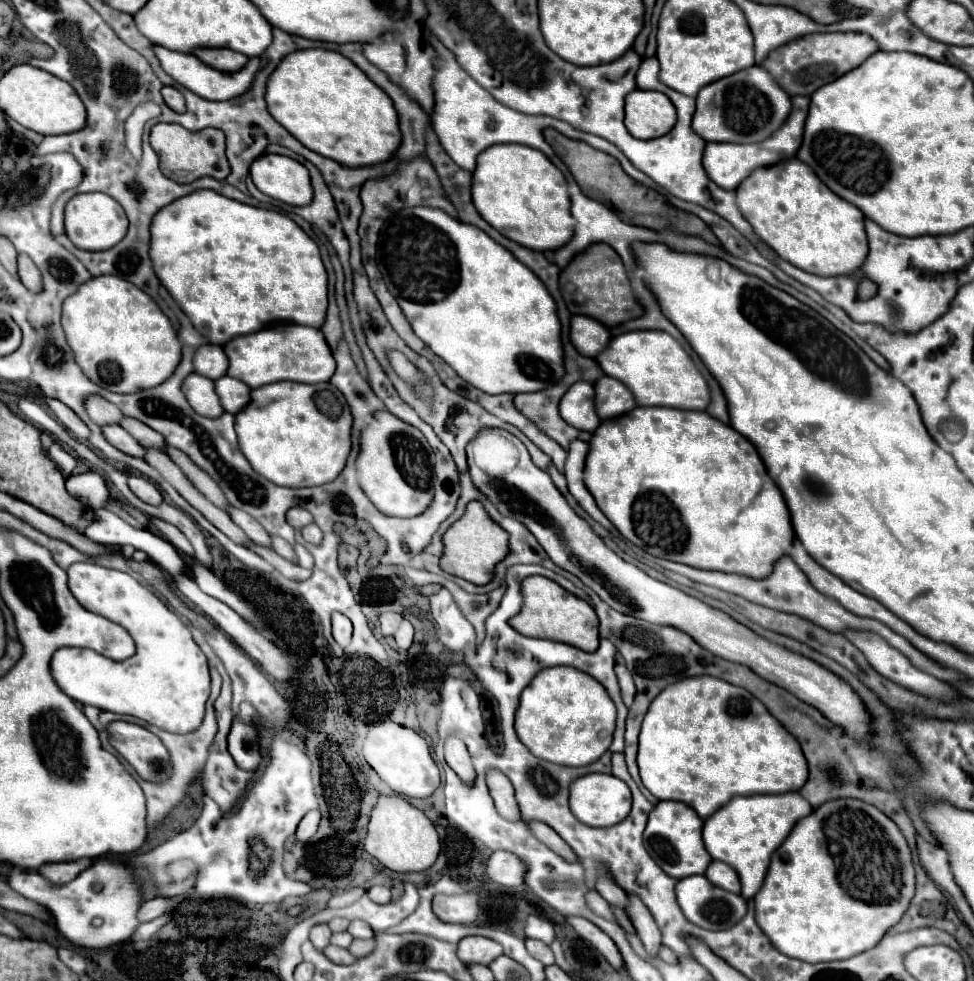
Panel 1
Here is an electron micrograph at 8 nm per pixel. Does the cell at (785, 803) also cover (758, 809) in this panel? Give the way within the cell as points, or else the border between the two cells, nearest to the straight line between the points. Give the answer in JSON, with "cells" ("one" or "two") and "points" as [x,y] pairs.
{"cells":"one","points":[[771,803]]}

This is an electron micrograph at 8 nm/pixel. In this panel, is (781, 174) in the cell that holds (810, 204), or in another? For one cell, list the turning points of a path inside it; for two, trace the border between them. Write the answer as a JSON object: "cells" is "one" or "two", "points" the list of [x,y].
{"cells":"one","points":[[814,187]]}

